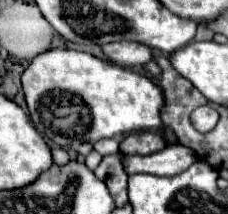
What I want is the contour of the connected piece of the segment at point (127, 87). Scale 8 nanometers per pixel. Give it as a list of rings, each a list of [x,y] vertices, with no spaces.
[[[50,49],[32,59],[30,67],[22,73],[22,91],[28,103],[30,119],[42,137],[58,147],[66,147],[72,141],[96,143],[102,137],[126,135],[132,131],[156,131],[162,125],[160,109],[164,105],[162,89],[146,75],[140,75],[128,67],[114,65],[106,59],[98,59],[84,51],[74,49]]]

